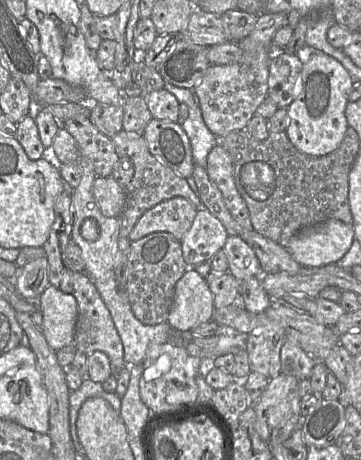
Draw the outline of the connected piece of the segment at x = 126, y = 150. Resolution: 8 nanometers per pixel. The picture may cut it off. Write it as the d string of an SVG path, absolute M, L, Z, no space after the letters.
M120 131L112 138L119 157L129 157L134 164L134 175L125 188L125 206L119 216L120 233L122 237L129 237L139 218L149 209L162 201L173 197L184 197L192 202L198 211L205 209L199 196L190 188L187 180L171 168L156 159L149 151L146 140L135 132Z

